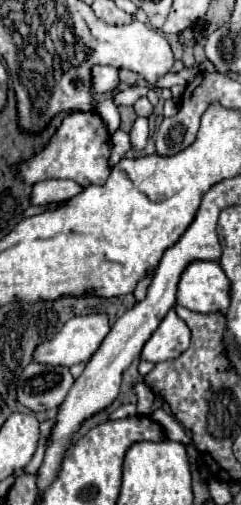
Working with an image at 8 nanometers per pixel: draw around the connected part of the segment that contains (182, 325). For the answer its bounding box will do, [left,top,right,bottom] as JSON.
[141,309,191,363]

